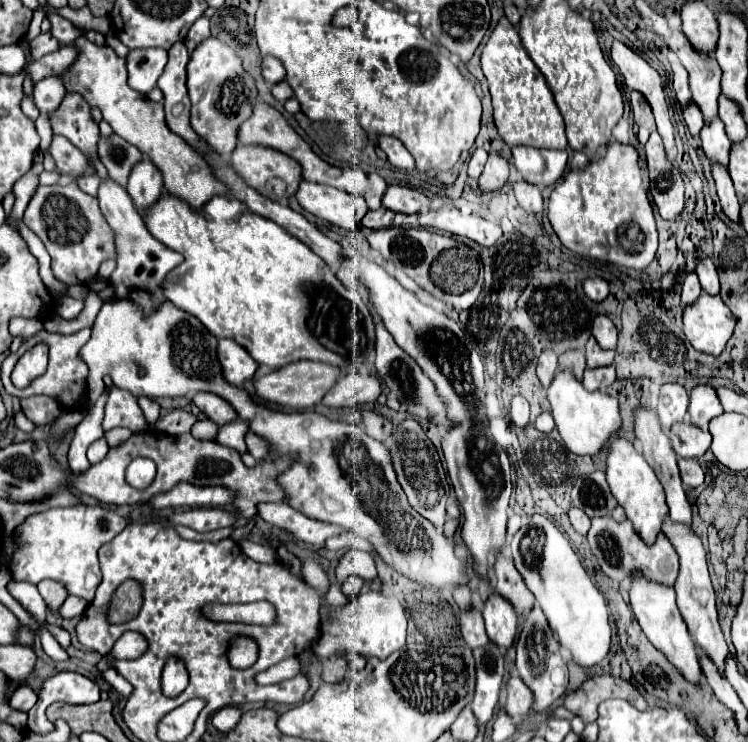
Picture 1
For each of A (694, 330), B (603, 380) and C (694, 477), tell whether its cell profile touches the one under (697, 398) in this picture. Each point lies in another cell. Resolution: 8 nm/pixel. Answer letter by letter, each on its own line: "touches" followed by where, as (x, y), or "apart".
A: apart
B: apart
C: apart

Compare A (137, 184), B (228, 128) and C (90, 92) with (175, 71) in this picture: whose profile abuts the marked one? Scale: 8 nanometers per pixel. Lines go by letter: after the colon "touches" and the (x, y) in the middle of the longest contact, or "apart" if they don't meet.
A: apart
B: touches (190, 105)
C: touches (177, 133)

